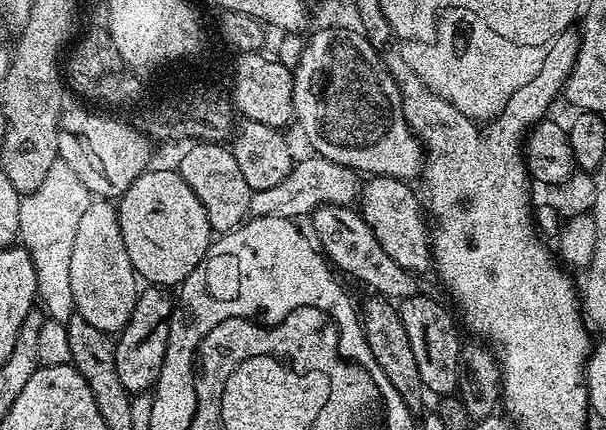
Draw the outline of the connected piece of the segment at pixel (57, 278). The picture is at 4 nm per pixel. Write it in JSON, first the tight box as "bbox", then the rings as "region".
{"bbox":[19,158,92,323],"region":[[[58,158],[48,169],[47,176],[39,189],[27,192],[20,203],[19,242],[29,253],[36,269],[38,299],[47,318],[66,323],[76,313],[71,289],[71,257],[73,242],[76,241],[77,223],[92,202],[92,194],[82,185],[76,173],[64,160]]]}

